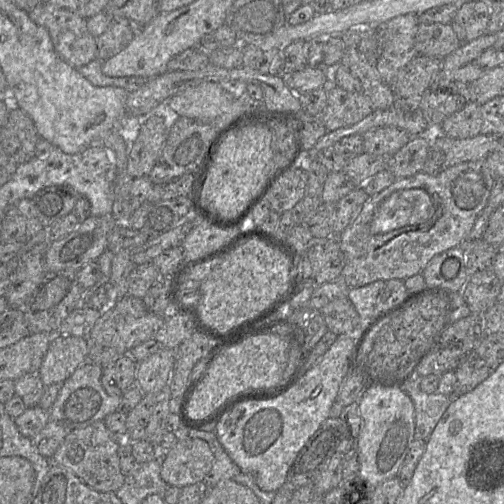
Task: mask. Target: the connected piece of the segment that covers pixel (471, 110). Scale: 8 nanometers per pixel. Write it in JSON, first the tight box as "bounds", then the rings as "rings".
{"bounds":[440,100,481,139],"rings":[[[470,100],[443,120],[440,133],[454,139],[472,138],[481,133],[481,126],[481,105]]]}

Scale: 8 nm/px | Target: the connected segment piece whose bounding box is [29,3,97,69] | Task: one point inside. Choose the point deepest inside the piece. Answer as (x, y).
(72, 41)

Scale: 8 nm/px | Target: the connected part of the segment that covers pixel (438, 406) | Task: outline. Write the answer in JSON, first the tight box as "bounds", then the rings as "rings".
{"bounds":[400,372,453,441],"rings":[[[412,372],[400,385],[410,396],[415,408],[414,440],[426,441],[452,402],[453,396],[439,393],[428,394],[420,388],[420,378]]]}

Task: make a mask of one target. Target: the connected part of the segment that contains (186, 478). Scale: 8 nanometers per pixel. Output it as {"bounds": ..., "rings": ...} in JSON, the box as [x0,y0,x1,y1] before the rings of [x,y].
{"bounds":[161,438,214,488],"rings":[[[179,438],[161,457],[161,478],[168,487],[184,488],[201,482],[211,471],[214,454],[199,438]]]}

